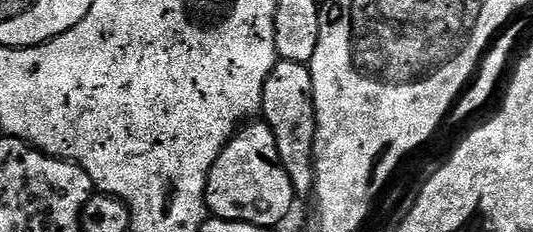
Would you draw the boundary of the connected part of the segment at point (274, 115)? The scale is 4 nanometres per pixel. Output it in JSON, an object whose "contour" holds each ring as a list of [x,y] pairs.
{"contour":[[[288,60],[276,63],[265,82],[261,116],[273,130],[281,166],[285,166],[289,182],[293,182],[296,197],[310,197],[315,191],[315,99],[308,65]]]}

